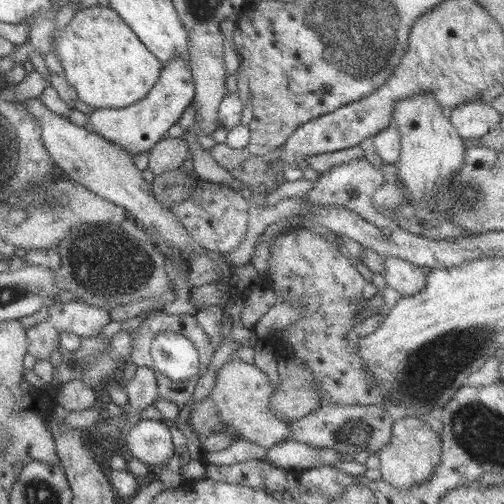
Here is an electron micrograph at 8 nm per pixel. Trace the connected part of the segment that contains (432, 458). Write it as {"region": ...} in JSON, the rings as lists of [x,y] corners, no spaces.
{"region":[[[411,416],[404,419],[397,419],[392,425],[392,436],[387,445],[384,445],[376,454],[379,456],[382,467],[382,480],[400,488],[410,490],[418,484],[422,484],[428,476],[436,472],[436,468],[442,464],[441,460],[441,436],[436,433],[425,417]]]}

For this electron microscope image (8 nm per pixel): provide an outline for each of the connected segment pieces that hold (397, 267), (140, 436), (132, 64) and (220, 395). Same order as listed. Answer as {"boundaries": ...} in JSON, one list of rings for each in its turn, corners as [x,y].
{"boundaries":[[[[385,257],[386,271],[382,273],[387,286],[395,288],[402,297],[422,292],[427,283],[423,267],[413,265],[401,258]]],[[[140,419],[122,438],[133,458],[145,464],[166,465],[175,453],[170,429],[164,420]]],[[[100,4],[92,5],[91,8],[84,8],[74,14],[71,22],[63,29],[60,30],[59,36],[54,36],[54,42],[52,42],[54,47],[56,57],[60,60],[62,68],[64,68],[64,74],[66,80],[75,88],[79,100],[94,106],[97,108],[126,108],[131,104],[137,103],[139,100],[142,100],[149,92],[150,89],[157,83],[158,77],[162,73],[163,66],[162,63],[158,61],[158,58],[142,44],[142,41],[138,39],[138,36],[124,23],[124,20],[118,15],[118,12],[115,12],[112,8],[102,7]]],[[[229,358],[228,363],[217,372],[215,383],[208,397],[215,402],[223,423],[234,427],[240,438],[267,449],[291,439],[292,422],[275,413],[269,403],[276,388],[270,382],[270,377],[255,364]]]]}

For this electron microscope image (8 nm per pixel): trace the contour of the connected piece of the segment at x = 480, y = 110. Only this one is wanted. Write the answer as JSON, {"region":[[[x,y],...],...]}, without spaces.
{"region":[[[467,101],[449,110],[449,120],[463,140],[486,136],[501,124],[501,115],[489,103]]]}

